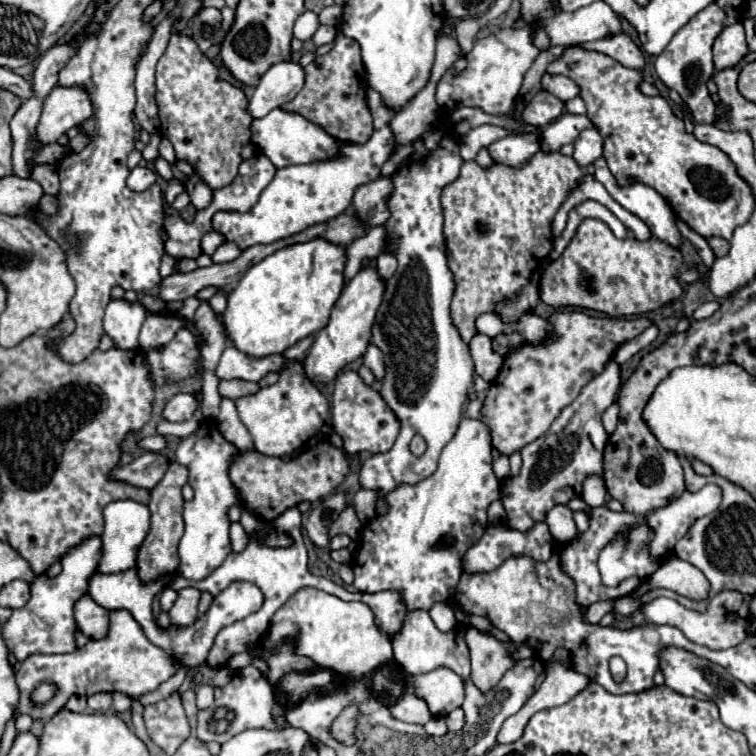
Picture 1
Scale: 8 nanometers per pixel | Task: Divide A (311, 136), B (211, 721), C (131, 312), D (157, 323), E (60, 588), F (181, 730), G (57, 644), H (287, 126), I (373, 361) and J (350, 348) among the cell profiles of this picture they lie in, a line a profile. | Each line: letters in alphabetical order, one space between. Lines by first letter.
A H
B
C
D
E G
F
I
J

